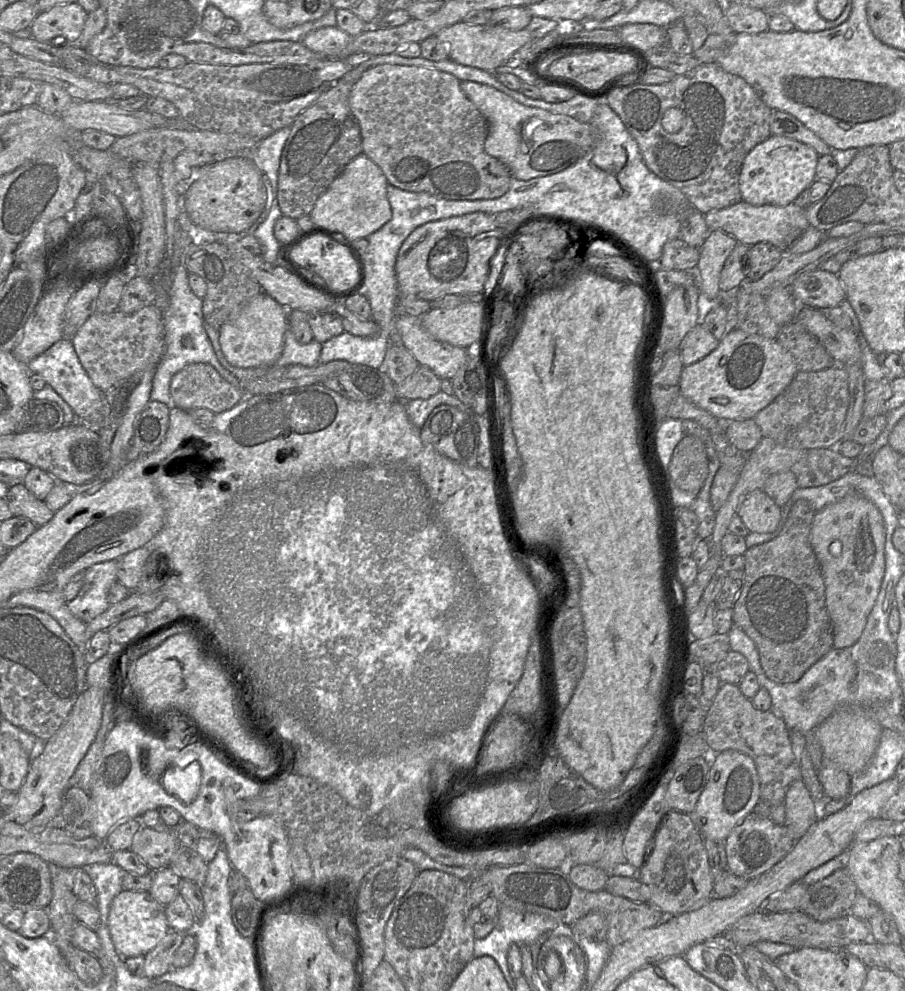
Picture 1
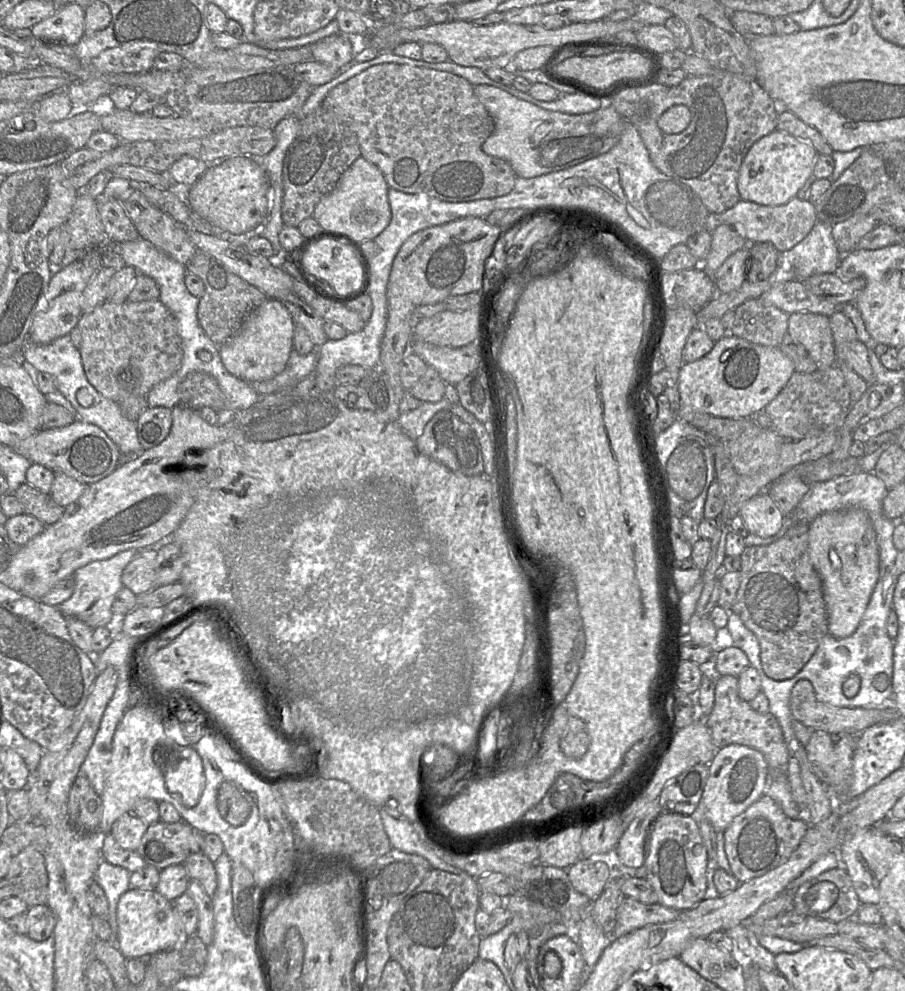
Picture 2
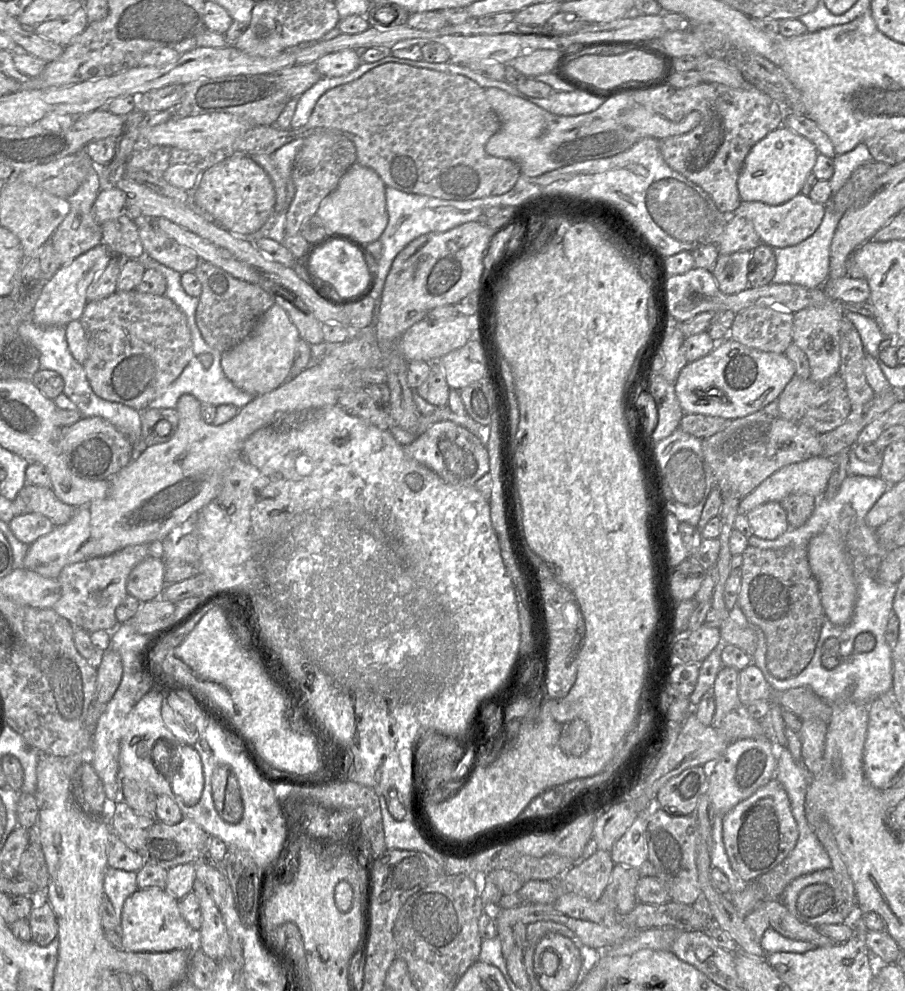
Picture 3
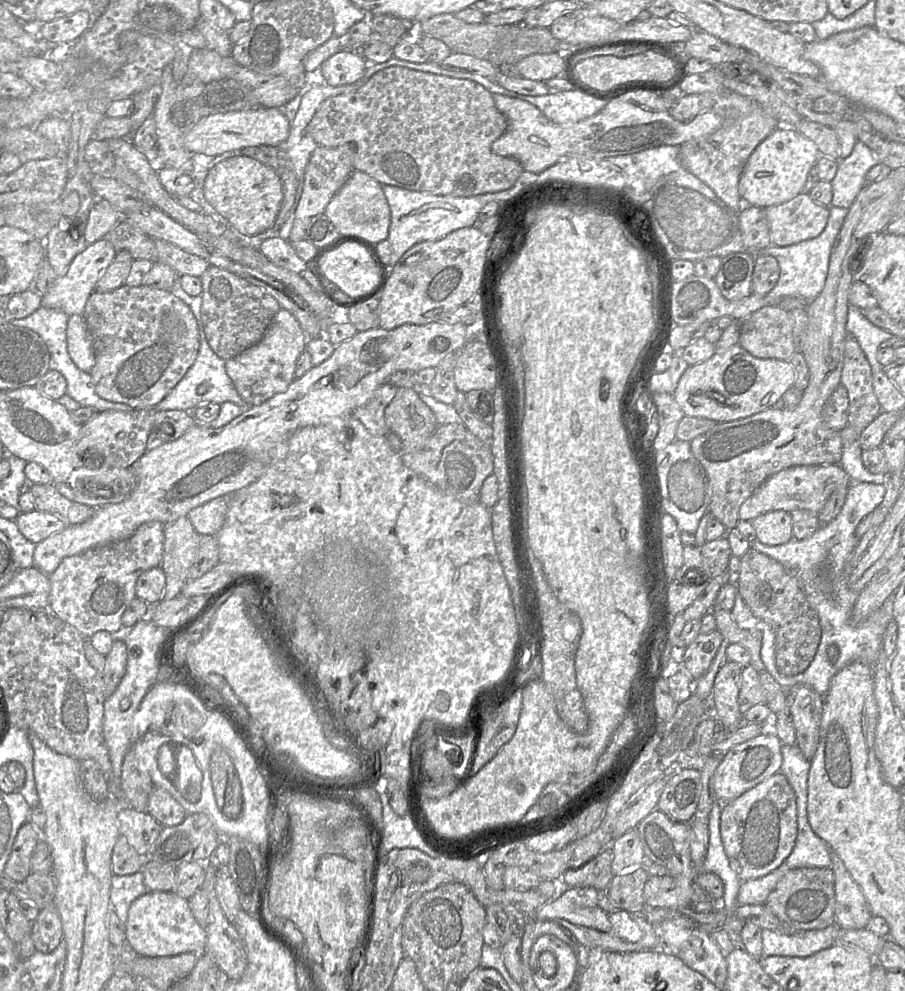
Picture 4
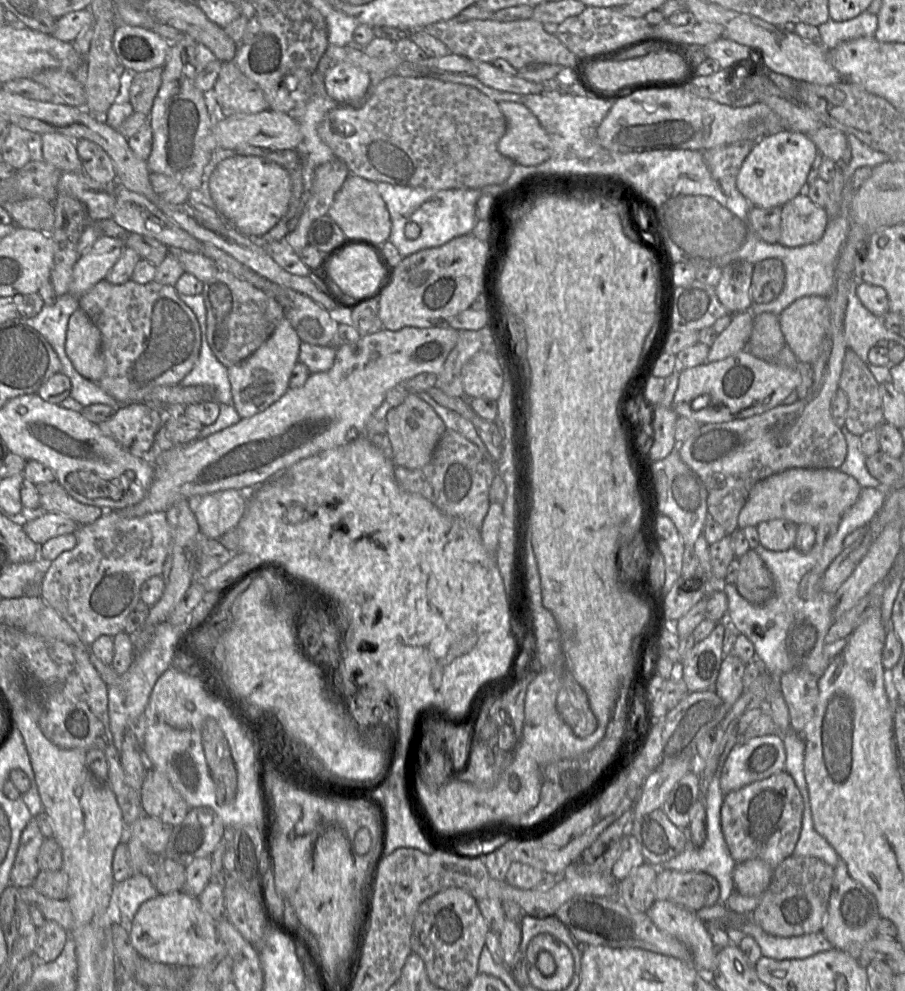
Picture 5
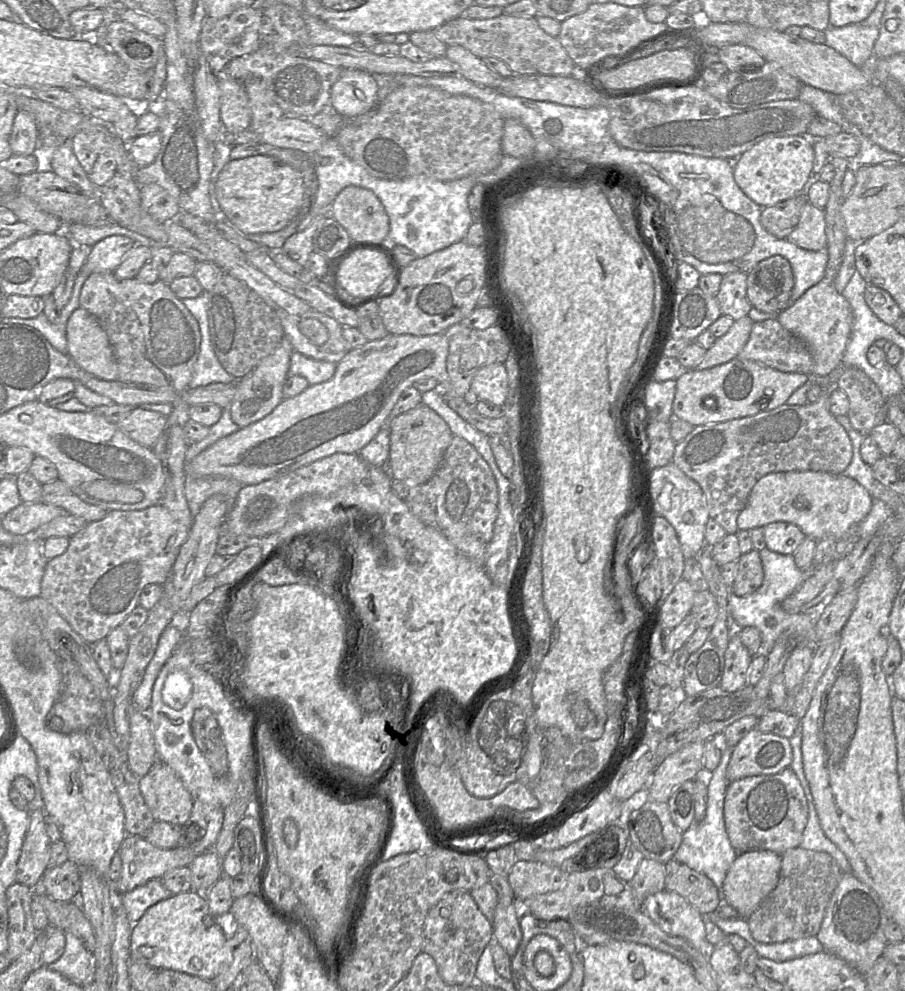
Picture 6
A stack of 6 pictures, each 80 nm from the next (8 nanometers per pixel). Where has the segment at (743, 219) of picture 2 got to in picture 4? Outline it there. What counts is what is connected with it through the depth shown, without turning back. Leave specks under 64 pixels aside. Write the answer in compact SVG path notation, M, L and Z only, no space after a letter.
M803 192L783 204L763 209L769 224L771 245L776 246L790 246L819 236L829 217L829 206L816 203L809 194Z

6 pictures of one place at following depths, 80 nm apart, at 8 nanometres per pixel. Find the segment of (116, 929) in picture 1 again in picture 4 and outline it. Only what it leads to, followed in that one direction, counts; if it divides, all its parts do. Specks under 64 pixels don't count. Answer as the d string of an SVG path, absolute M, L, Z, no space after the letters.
M148 891L138 897L129 908L125 926L127 943L139 956L165 957L187 952L200 954L206 949L206 927L195 920L188 899L174 892Z

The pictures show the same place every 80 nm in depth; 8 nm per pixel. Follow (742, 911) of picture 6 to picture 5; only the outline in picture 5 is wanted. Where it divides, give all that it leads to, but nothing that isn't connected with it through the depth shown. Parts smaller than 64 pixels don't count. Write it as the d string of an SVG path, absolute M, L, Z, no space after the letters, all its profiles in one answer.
M750 859L735 865L734 891L744 896L761 897L770 885L774 869L761 859Z

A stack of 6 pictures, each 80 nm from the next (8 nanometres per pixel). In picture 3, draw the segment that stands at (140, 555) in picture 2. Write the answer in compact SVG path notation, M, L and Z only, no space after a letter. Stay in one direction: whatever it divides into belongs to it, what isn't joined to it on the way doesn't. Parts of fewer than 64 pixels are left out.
M149 555L128 575L126 582L128 594L136 597L142 603L159 598L166 587L164 572L163 559Z

